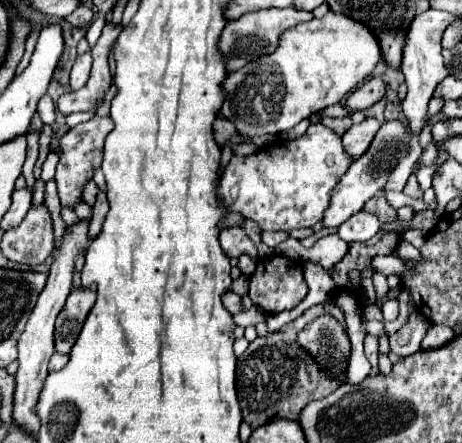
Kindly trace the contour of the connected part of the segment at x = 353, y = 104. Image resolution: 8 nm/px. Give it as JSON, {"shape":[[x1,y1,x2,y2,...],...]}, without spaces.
{"shape":[[370,78,350,94,346,104,350,110,366,110,372,104,376,104,382,96,384,96,384,82,380,78]]}

